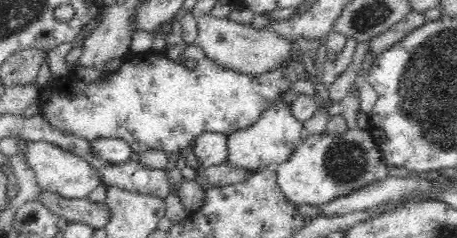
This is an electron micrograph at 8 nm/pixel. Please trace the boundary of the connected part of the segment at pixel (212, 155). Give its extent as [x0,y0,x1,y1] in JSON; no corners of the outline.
[193,133,228,168]

